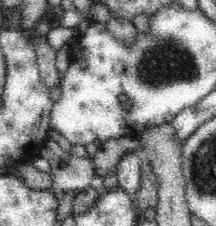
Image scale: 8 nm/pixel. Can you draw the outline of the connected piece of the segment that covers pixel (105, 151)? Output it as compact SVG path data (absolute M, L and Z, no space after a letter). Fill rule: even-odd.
M126 136L105 140L93 157L93 167L98 175L106 178L116 175L117 165L124 155L139 151L140 142L136 137Z

